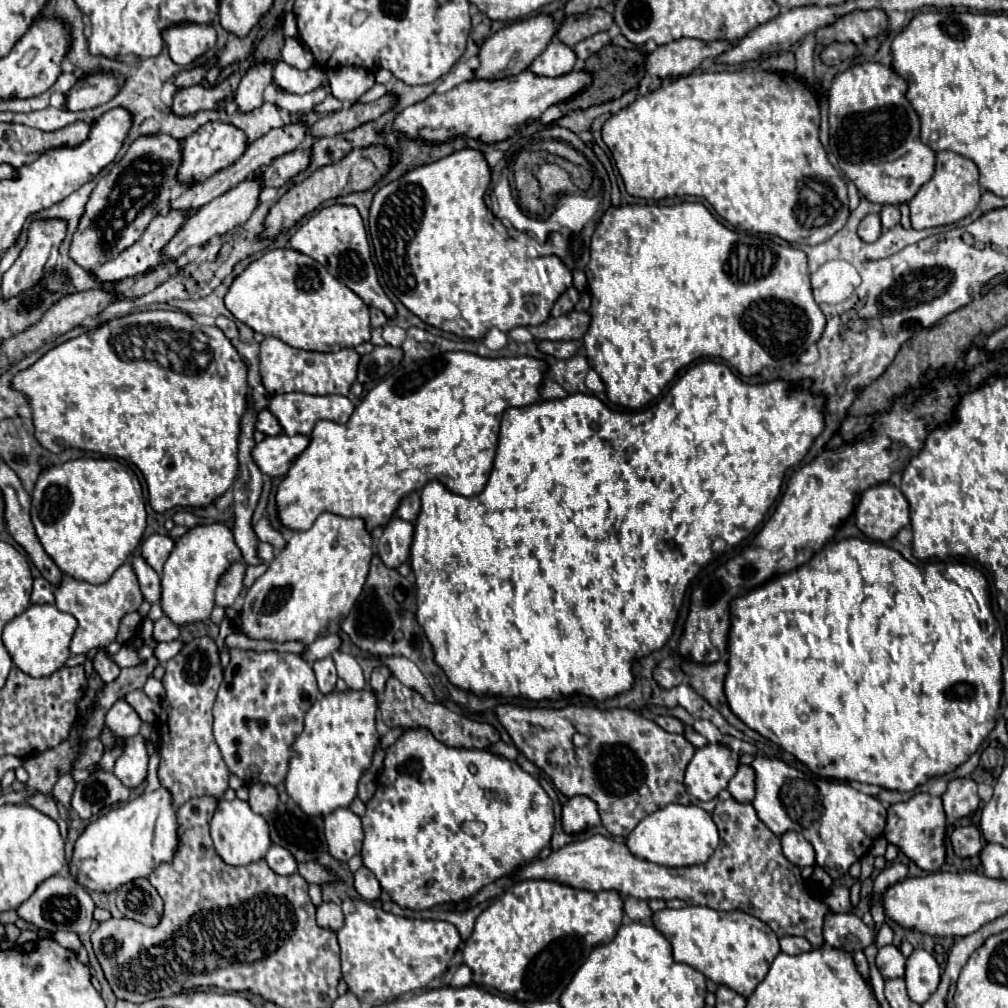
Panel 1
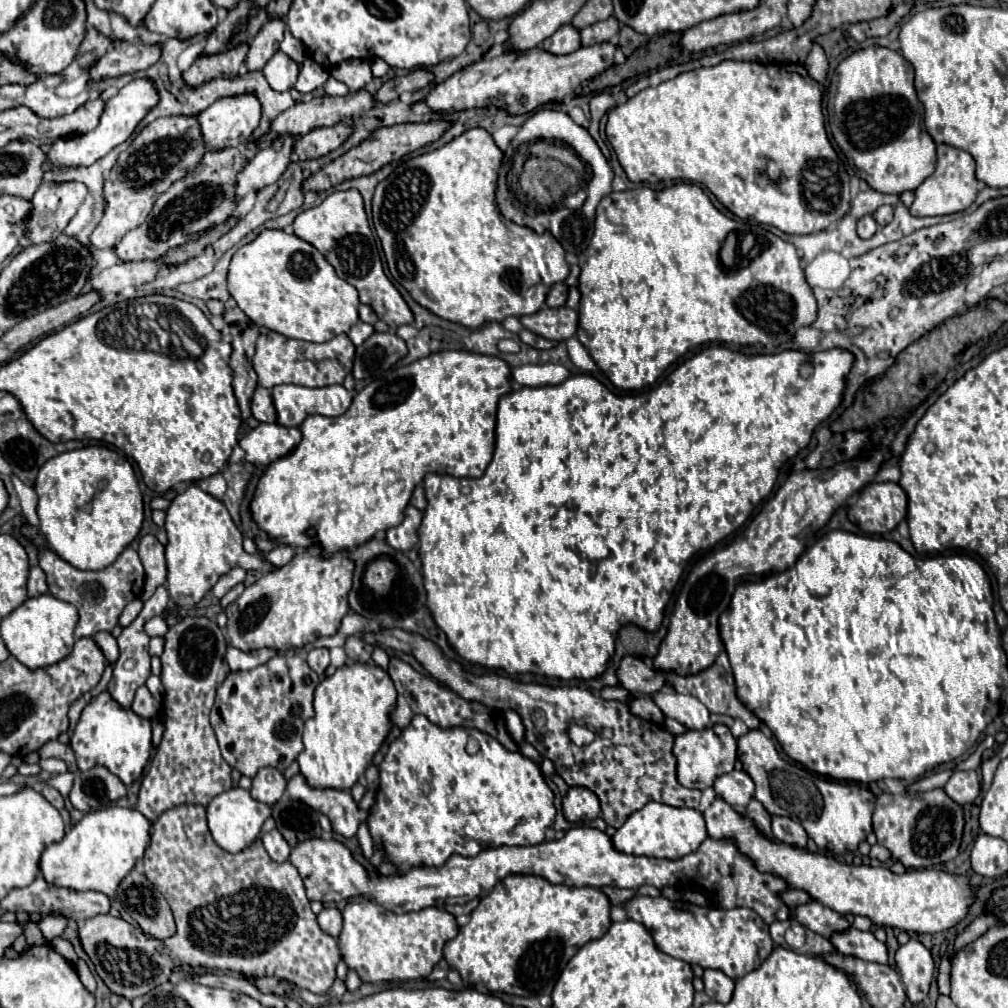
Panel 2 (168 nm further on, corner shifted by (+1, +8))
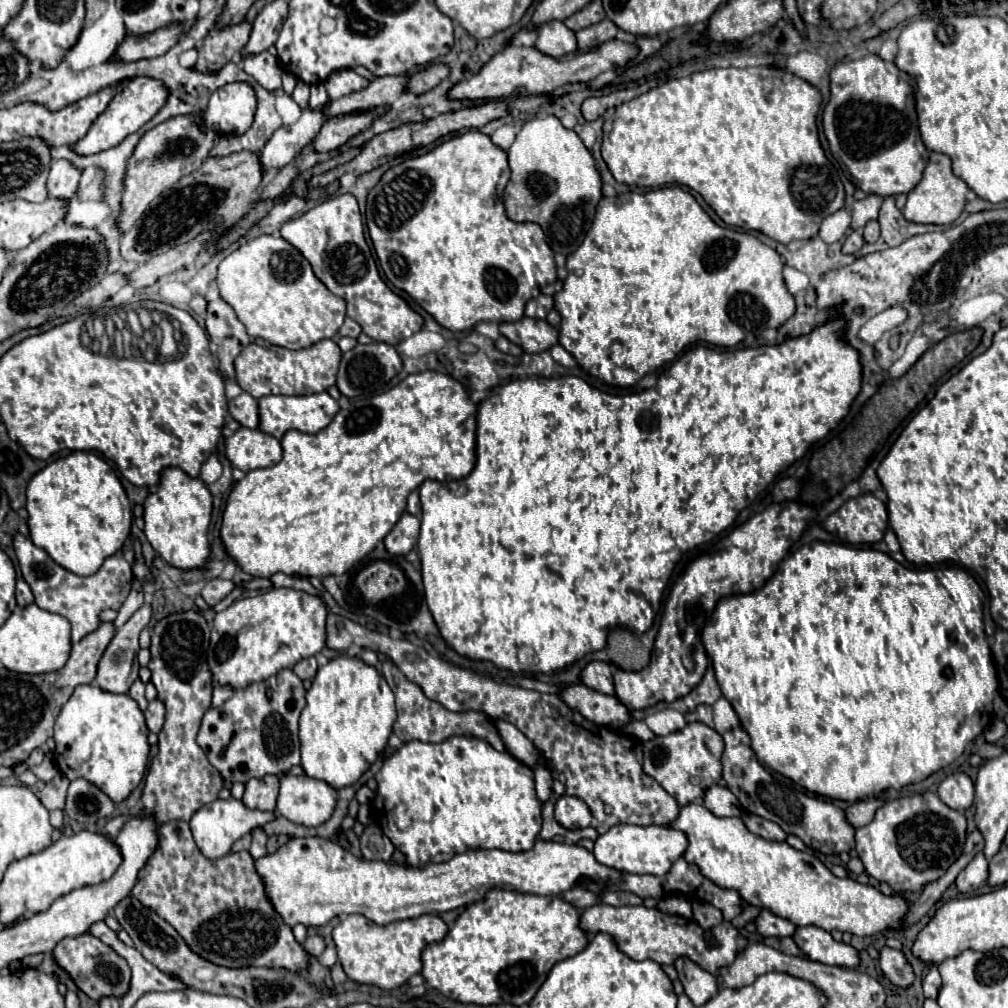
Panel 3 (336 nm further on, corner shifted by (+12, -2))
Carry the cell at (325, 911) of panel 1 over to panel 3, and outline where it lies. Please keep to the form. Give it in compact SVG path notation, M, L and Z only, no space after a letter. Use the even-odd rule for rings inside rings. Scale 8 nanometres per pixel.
M313 933L313 935L309 935L309 937L305 939L303 947L305 947L305 951L307 951L309 955L313 955L313 957L319 957L319 955L325 951L325 939L323 939L321 935Z

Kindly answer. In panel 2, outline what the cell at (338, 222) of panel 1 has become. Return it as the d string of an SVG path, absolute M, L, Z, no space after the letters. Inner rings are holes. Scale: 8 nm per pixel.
M358 189L334 191L318 207L302 211L294 219L292 227L294 227L294 235L314 245L330 261L330 265L334 267L340 279L348 281L358 289L360 303L370 305L376 311L380 321L384 321L392 329L414 321L414 315L408 303L404 301L400 291L392 285L392 281L386 277L382 269L380 253L376 247L374 235L370 231L368 217L364 211L364 201Z

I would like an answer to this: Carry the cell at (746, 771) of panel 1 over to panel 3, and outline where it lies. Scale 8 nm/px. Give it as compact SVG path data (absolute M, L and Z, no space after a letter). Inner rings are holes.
M713 785L709 787L709 791L705 791L703 805L717 817L741 815L741 805L737 803L737 797L727 787L721 787L721 785Z

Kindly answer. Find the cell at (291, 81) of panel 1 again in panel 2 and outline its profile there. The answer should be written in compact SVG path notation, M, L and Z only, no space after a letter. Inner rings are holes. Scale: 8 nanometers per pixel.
M276 51L262 69L268 85L276 91L288 91L298 77L298 65L282 51Z

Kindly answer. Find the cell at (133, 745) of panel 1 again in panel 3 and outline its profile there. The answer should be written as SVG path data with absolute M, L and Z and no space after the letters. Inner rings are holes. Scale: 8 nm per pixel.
M79 685L71 699L63 705L57 721L55 721L55 763L67 779L87 779L89 783L97 785L105 795L113 799L113 803L123 801L143 779L147 769L149 757L149 743L147 743L149 729L145 725L145 717L137 703L129 695L115 695L101 691L97 685Z

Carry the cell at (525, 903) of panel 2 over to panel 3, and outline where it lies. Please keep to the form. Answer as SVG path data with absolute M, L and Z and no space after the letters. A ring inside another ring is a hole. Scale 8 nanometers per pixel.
M491 889L483 899L469 905L453 929L445 935L443 941L431 943L423 951L423 977L427 985L441 991L443 995L459 1001L459 1003L475 1003L475 1005L527 1005L531 1003L537 987L545 983L545 975L549 975L551 967L561 959L567 959L587 947L587 933L579 927L579 911L567 903L563 897L541 897L521 891L505 891Z

